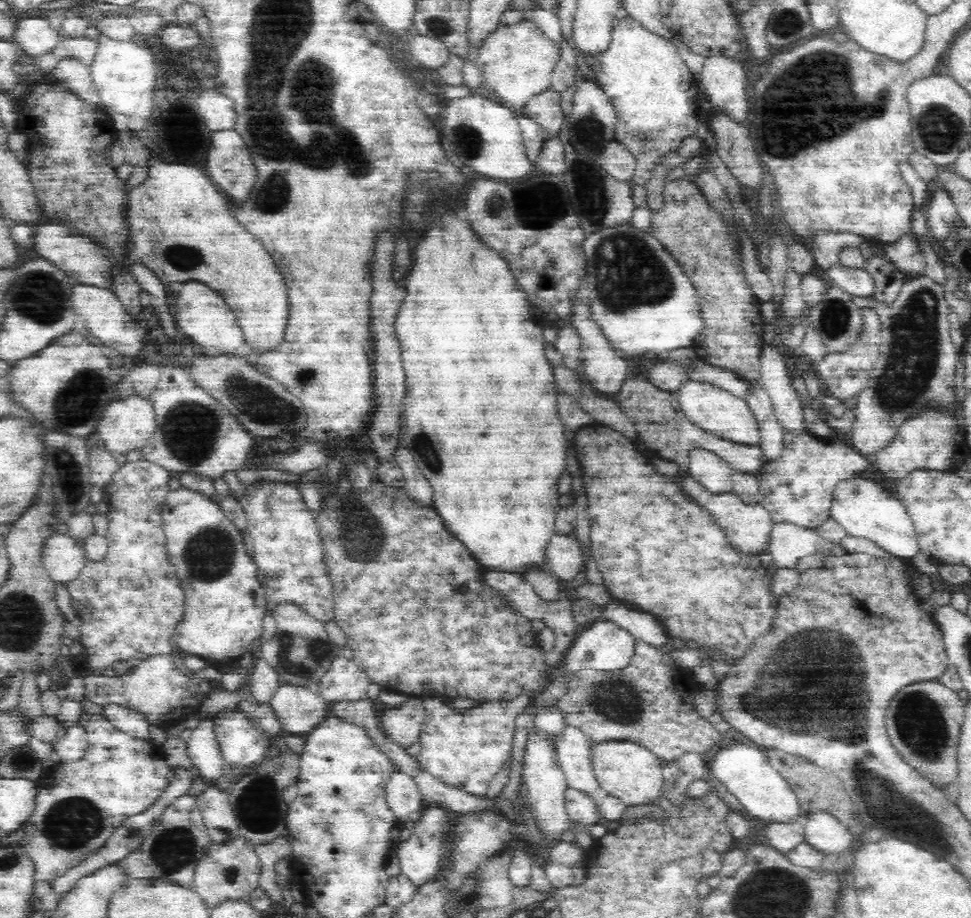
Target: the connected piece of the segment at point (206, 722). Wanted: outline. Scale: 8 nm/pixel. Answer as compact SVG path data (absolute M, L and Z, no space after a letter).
M215 717L199 720L187 740L187 751L193 764L206 780L221 776L222 755L215 733Z

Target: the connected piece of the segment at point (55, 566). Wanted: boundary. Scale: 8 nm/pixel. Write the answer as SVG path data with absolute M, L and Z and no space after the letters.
M67 532L49 536L42 547L42 562L50 578L62 584L78 576L85 554L80 544Z

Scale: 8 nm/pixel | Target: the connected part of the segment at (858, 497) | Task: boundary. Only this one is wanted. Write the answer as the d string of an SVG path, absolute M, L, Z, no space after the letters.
M870 479L840 481L833 490L831 516L850 536L868 539L892 556L913 557L918 550L917 532L900 501Z

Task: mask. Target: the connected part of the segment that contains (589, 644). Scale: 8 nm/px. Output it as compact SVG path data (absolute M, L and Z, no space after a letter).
M594 620L593 622L579 628L575 638L572 638L572 644L563 652L563 660L554 670L550 684L544 692L534 696L527 704L520 708L520 713L532 714L536 716L539 712L544 712L551 708L553 704L566 694L572 675L578 670L594 669L602 672L614 672L622 670L628 666L630 656L632 656L632 635L622 629L618 623L610 620Z

